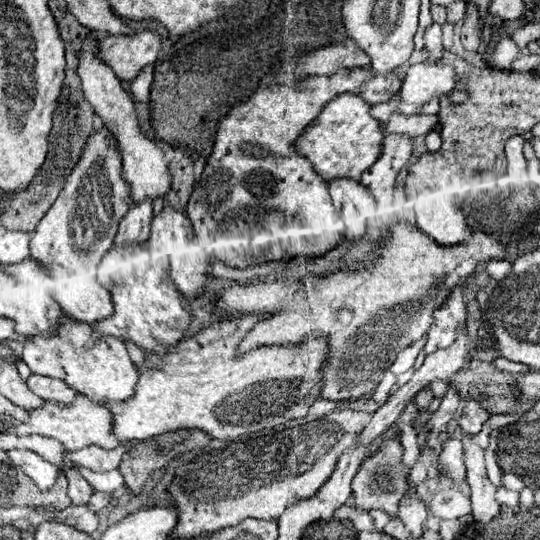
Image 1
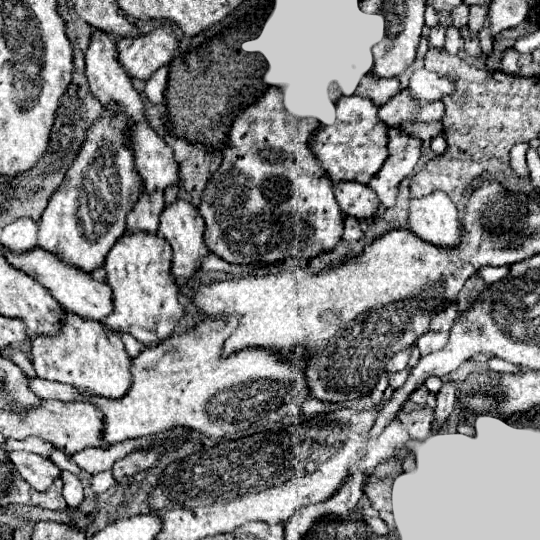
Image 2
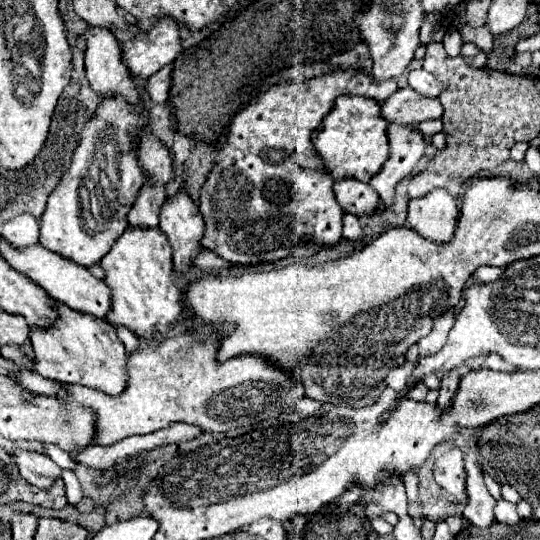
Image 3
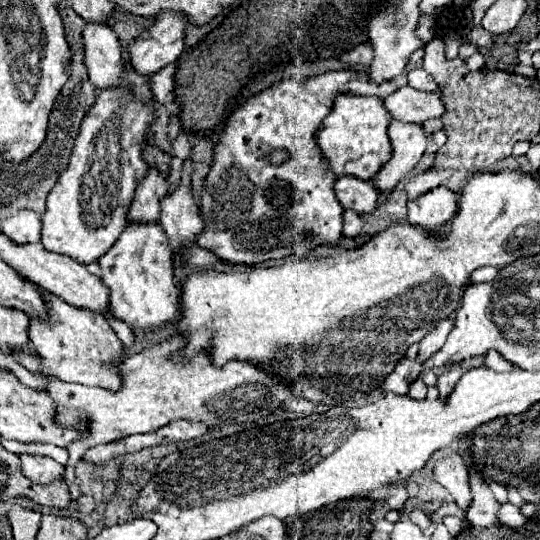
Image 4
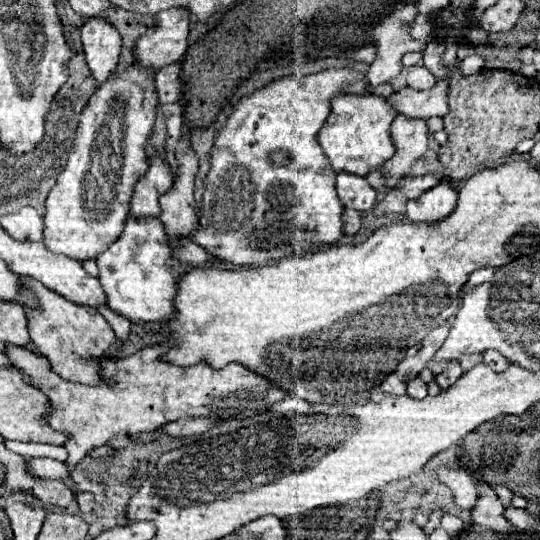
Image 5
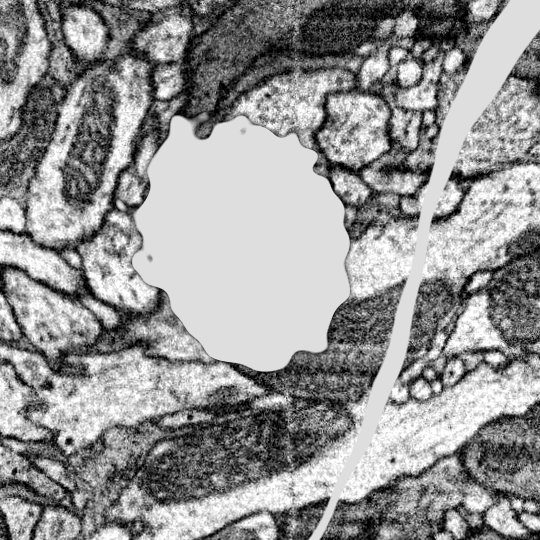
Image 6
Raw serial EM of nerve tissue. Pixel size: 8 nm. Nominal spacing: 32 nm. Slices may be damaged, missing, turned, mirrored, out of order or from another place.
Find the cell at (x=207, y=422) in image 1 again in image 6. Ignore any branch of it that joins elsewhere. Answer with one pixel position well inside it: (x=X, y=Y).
(x=95, y=392)

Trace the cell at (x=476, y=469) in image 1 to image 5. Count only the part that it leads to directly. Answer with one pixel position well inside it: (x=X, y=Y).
(x=490, y=513)

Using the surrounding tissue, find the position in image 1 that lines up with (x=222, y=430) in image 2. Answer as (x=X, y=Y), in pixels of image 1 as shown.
(x=230, y=430)

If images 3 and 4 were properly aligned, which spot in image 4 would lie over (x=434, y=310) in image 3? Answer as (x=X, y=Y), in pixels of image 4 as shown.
(x=434, y=310)

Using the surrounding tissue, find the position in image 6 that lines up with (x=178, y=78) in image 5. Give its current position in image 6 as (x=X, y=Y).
(x=174, y=76)

